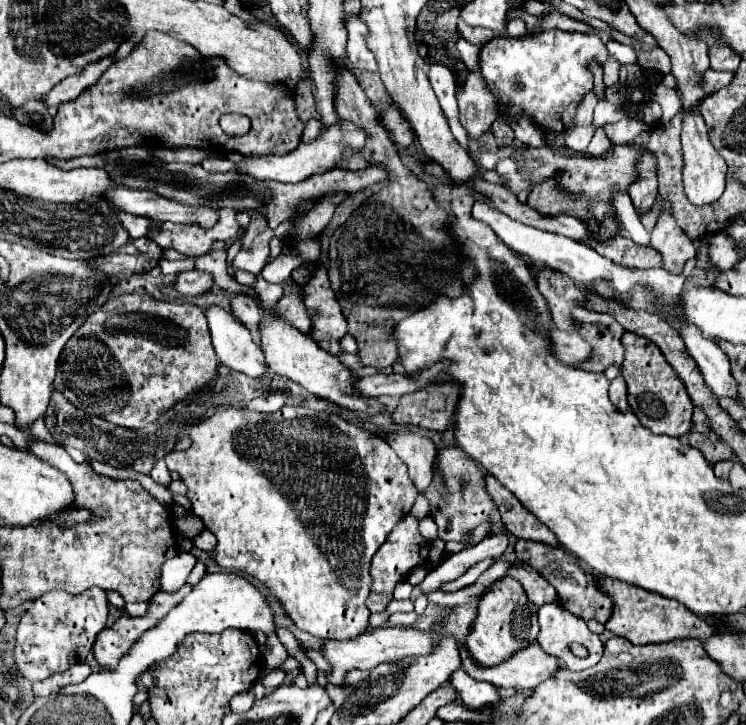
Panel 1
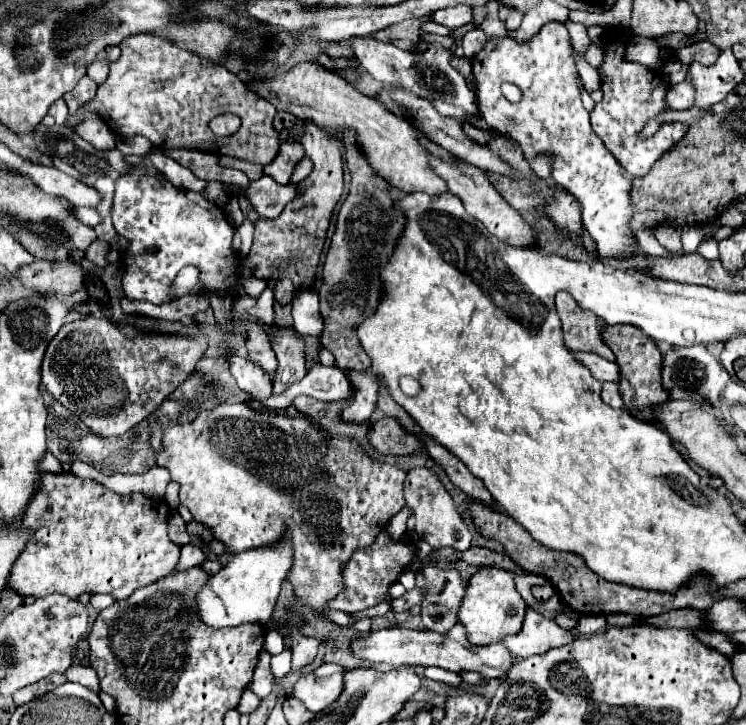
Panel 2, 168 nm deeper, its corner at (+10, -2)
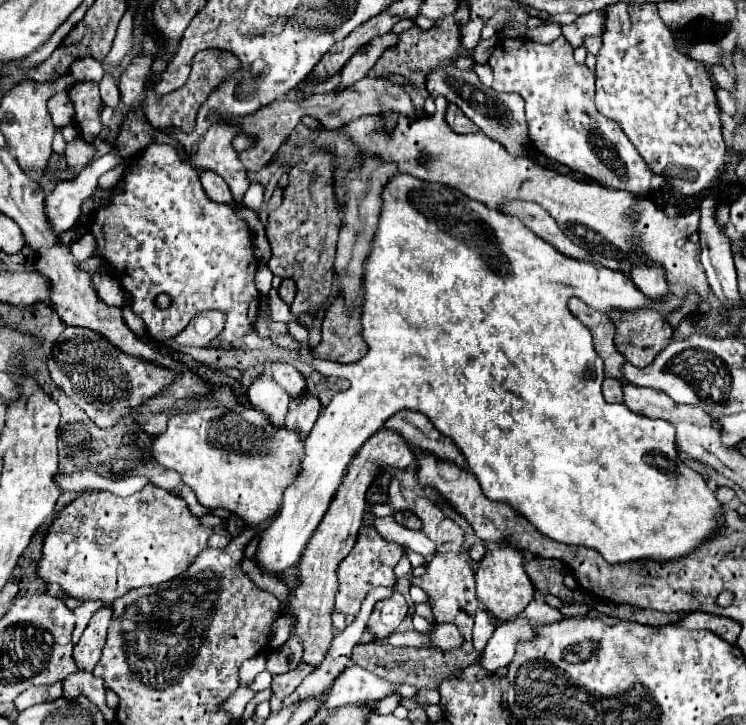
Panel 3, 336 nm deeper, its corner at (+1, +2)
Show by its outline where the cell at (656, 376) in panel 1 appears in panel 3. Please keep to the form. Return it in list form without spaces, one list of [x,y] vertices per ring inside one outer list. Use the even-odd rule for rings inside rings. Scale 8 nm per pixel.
[[[610,311],[610,317],[616,325],[614,343],[632,365],[648,367],[674,339],[672,325],[656,311]]]

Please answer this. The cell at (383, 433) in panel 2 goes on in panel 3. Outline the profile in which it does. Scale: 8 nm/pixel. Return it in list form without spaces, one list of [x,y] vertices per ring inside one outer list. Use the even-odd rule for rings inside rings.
[[[382,427],[380,431],[376,431],[356,453],[356,457],[352,459],[348,473],[344,475],[342,485],[338,487],[320,527],[316,529],[314,537],[310,539],[300,563],[298,563],[298,573],[296,573],[296,581],[298,585],[294,589],[290,589],[284,581],[280,579],[262,579],[262,575],[254,575],[254,561],[244,557],[241,568],[246,575],[250,575],[250,579],[254,583],[258,583],[260,589],[266,589],[268,593],[276,595],[276,599],[280,601],[280,605],[284,607],[284,613],[292,615],[296,621],[292,625],[292,633],[298,633],[298,639],[304,647],[304,655],[302,661],[318,665],[322,663],[330,643],[332,643],[332,619],[330,613],[334,609],[334,597],[338,591],[338,579],[336,579],[336,569],[340,565],[340,561],[350,553],[350,549],[356,543],[358,531],[362,527],[362,515],[366,509],[364,503],[364,495],[368,485],[374,481],[374,475],[378,473],[380,467],[410,467],[416,461],[416,455],[412,451],[412,447],[406,443],[406,439],[392,429]]]

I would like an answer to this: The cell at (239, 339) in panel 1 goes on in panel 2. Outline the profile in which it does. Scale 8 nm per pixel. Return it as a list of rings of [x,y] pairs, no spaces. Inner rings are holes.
[[[231,353],[227,357],[231,363],[231,375],[235,377],[235,381],[243,393],[247,393],[259,401],[263,401],[271,395],[271,391],[273,391],[271,375],[267,375],[257,363],[253,363],[247,357],[239,357],[235,353]]]

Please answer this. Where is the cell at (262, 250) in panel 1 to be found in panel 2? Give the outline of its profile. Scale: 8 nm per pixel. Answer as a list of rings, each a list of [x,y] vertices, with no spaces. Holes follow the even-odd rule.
[[[185,267],[185,269],[177,275],[173,287],[175,287],[177,297],[207,293],[207,291],[199,285],[199,269],[197,269],[197,267]]]

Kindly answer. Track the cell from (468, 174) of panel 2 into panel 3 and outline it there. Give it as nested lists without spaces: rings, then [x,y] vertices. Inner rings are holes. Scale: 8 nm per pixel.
[[[508,201],[508,203],[502,203],[498,207],[498,211],[502,211],[504,215],[510,215],[510,217],[518,217],[528,229],[532,229],[538,237],[548,241],[552,247],[556,247],[564,255],[570,255],[574,259],[590,259],[592,261],[592,257],[586,255],[586,251],[582,251],[582,247],[570,243],[570,239],[566,239],[566,235],[562,235],[558,225],[554,223],[554,219],[546,211],[542,211],[542,207],[538,207],[536,203]]]

